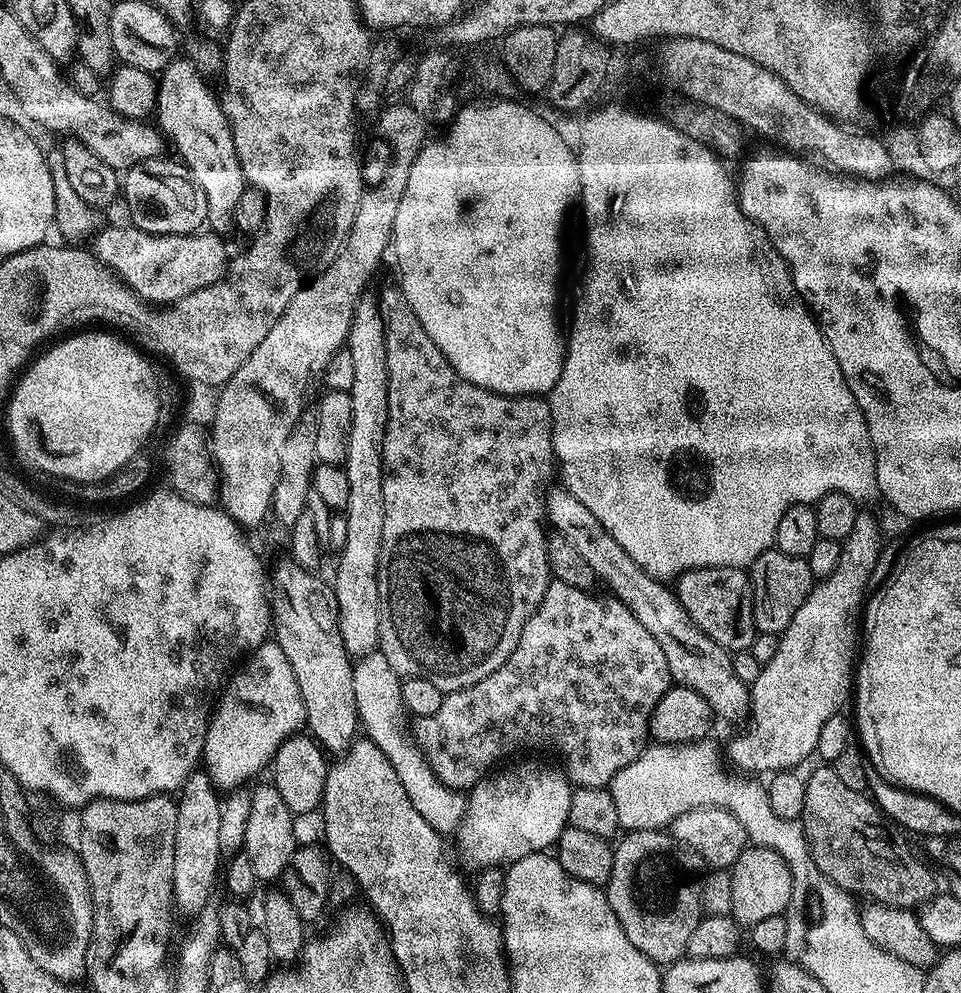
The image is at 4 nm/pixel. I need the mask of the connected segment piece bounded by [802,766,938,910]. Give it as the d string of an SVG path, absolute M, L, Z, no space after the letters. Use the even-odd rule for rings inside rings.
M820 767L824 768L816 768L812 773L807 773L804 782L806 806L802 823L808 849L814 858L814 866L818 866L818 870L822 870L822 874L826 874L826 878L830 878L830 882L834 882L839 888L844 888L853 894L861 892L862 895L868 896L864 898L877 904L884 904L887 908L916 910L931 896L937 895L935 874L912 853L911 846L903 840L905 837L889 827L884 813L875 803L865 793L850 790L850 786L845 786L839 780L835 767Z

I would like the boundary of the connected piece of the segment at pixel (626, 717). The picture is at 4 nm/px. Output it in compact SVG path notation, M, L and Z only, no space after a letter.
M553 579L549 583L542 602L536 607L536 613L526 622L510 658L506 658L506 662L502 662L502 666L498 666L498 670L494 670L477 684L471 684L469 688L463 688L460 692L447 693L442 706L438 709L438 714L434 714L430 718L417 716L411 721L410 732L414 737L416 748L424 756L428 768L447 788L470 790L499 765L496 764L499 760L504 760L507 756L514 755L515 752L524 752L527 748L541 748L544 752L557 752L561 762L564 763L562 765L564 775L577 788L608 788L618 774L618 770L626 770L626 766L630 766L630 762L634 762L644 753L650 740L648 723L654 714L654 706L658 706L662 694L666 694L674 684L670 674L670 666L666 666L666 654L662 654L662 646L658 646L658 642L654 642L651 634L642 627L642 622L638 622L638 618L634 618L634 614L623 602L611 594L591 596L592 594L587 588L566 586L566 582Z

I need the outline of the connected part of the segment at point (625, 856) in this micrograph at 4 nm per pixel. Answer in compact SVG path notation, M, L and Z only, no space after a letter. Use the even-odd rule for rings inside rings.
M642 828L632 830L619 845L615 845L612 857L614 870L610 870L610 878L606 885L606 895L622 930L626 930L626 938L646 954L658 966L667 966L681 959L687 953L690 934L694 934L694 926L702 919L700 906L701 881L696 880L694 873L682 857L672 857L674 841L667 831Z

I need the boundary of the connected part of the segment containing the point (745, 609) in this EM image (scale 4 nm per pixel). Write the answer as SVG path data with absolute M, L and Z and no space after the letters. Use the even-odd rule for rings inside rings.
M718 566L717 568L692 568L683 572L675 581L674 591L686 614L718 646L728 649L729 653L747 652L758 635L754 622L754 602L752 601L752 578L743 568Z

